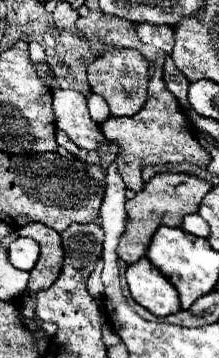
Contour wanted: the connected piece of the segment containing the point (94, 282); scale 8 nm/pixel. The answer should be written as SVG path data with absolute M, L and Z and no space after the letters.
M98 260L95 272L93 272L93 274L89 276L89 280L87 280L87 290L89 290L89 294L91 294L95 300L101 300L101 292L103 292L103 284L101 284L102 269L103 263L101 260Z

